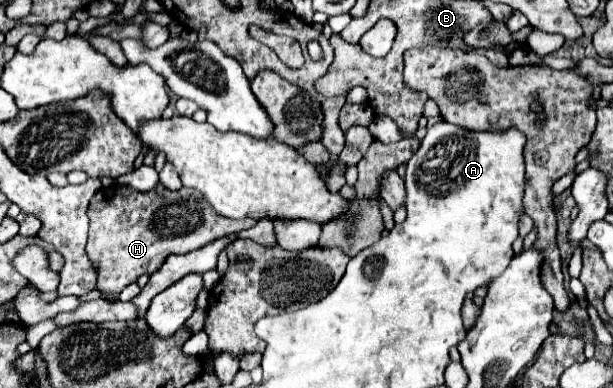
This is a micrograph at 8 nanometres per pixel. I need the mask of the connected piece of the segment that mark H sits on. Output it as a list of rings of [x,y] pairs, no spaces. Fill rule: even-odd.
[[[158,184],[154,190],[148,192],[136,192],[128,186],[110,186],[102,188],[100,192],[94,194],[90,200],[88,208],[88,218],[90,218],[90,232],[88,232],[88,244],[86,244],[86,254],[90,262],[94,262],[94,268],[98,270],[98,286],[96,290],[102,292],[104,300],[114,300],[128,284],[136,282],[138,276],[142,274],[152,274],[156,272],[166,256],[174,254],[186,254],[194,248],[200,248],[202,244],[208,244],[212,240],[218,240],[222,236],[238,234],[244,228],[252,228],[254,220],[230,220],[218,216],[212,206],[194,190],[182,188],[180,192],[170,192],[162,184]]]

